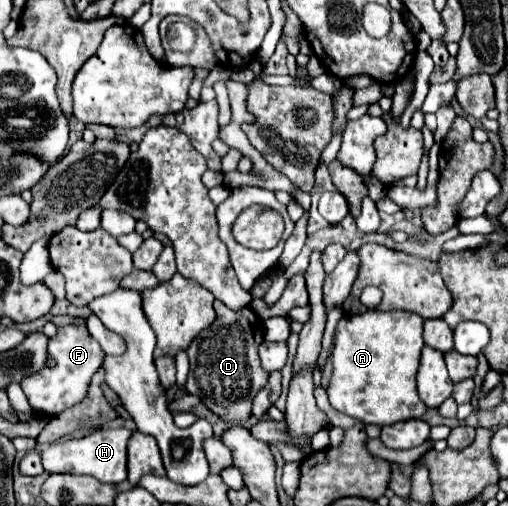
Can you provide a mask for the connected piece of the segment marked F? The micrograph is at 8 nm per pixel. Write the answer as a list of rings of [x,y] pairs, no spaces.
[[[66,325],[60,327],[54,337],[50,337],[48,353],[56,359],[56,367],[44,367],[36,377],[24,379],[22,389],[36,413],[62,413],[86,397],[88,383],[102,365],[104,351],[84,325]]]

